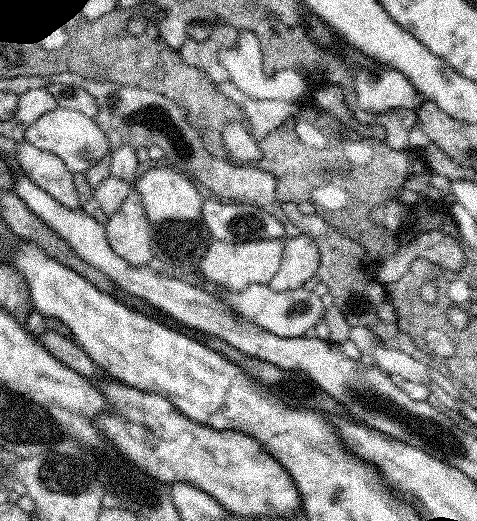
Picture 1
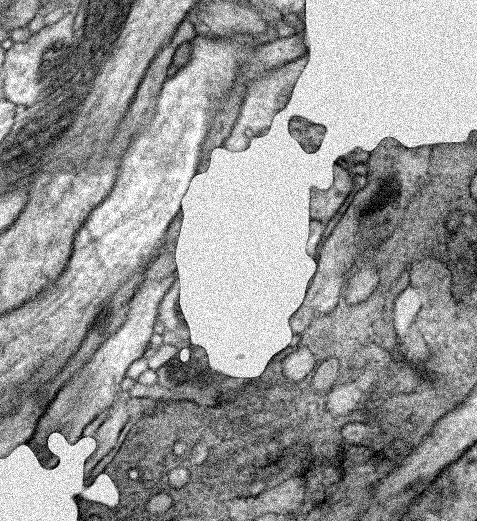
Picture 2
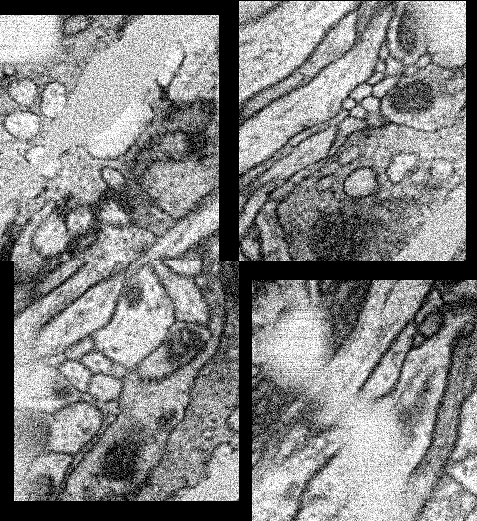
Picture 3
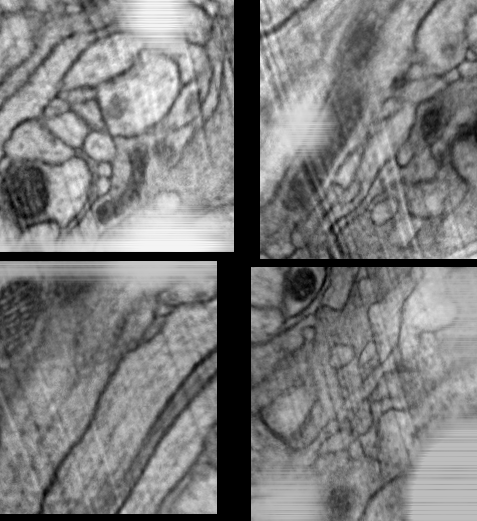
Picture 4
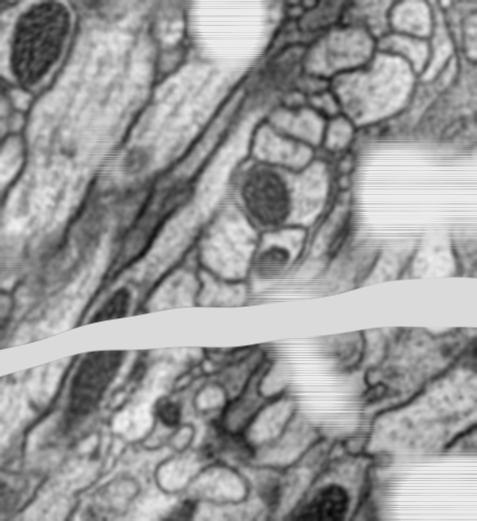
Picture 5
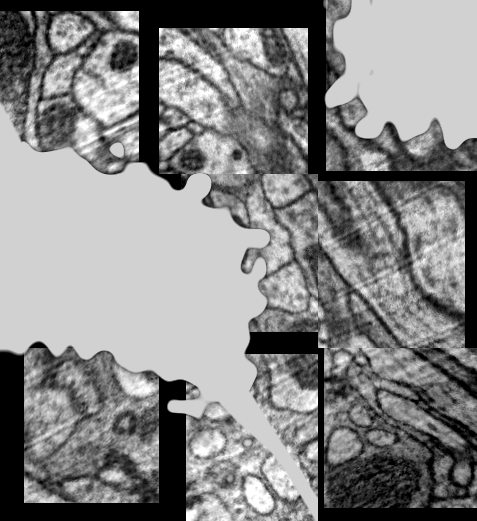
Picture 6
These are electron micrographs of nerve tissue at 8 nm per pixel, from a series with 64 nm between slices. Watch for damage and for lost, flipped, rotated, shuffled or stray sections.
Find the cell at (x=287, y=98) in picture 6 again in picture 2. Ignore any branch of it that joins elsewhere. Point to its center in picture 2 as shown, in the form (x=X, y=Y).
(x=182, y=55)

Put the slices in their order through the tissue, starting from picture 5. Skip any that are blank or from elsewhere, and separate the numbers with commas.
5, 4, 1, 2, 3, 6

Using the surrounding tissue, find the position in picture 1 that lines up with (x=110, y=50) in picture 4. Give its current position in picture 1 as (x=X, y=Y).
(x=36, y=167)

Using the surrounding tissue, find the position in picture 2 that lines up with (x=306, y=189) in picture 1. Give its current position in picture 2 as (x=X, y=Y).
(x=310, y=340)

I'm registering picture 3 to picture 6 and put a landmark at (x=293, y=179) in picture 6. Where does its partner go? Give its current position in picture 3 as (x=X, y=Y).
(x=462, y=459)

